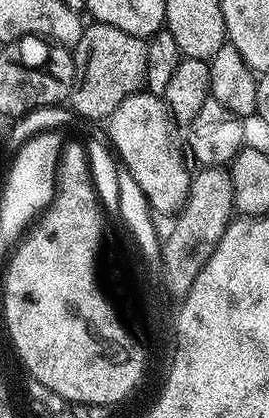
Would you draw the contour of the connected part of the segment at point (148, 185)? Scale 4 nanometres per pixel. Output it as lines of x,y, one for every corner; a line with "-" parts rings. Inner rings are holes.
144,90
135,92
119,102
117,109
107,117
108,124
108,143
115,149
120,163
129,171
131,178
139,182
139,190
143,190
150,209
169,217
180,212
189,193
191,172
185,169
186,157
182,145
180,148
173,137
175,128
164,99

